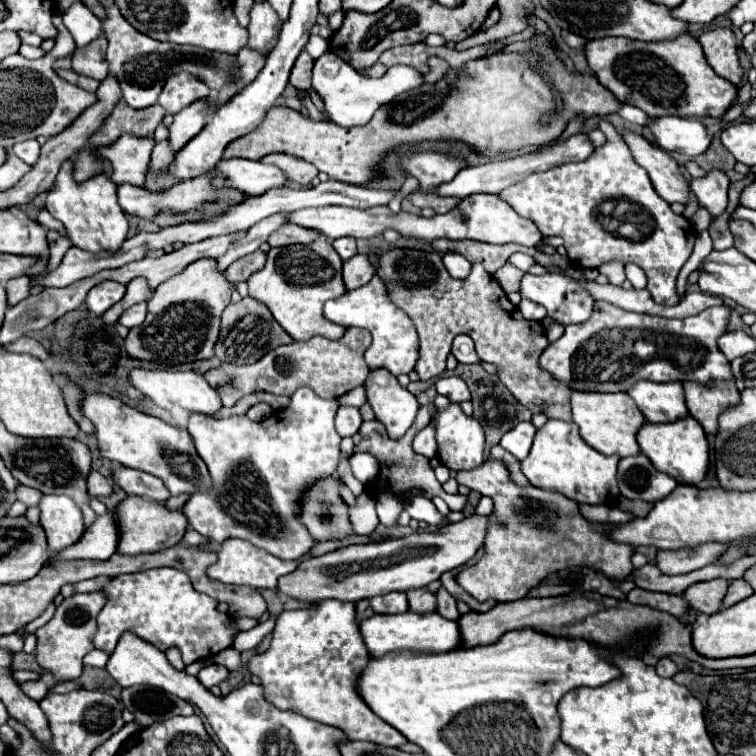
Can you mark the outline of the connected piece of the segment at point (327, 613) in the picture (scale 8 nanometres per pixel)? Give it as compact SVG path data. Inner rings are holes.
M320 602L312 610L288 610L282 612L274 626L274 636L270 642L270 648L264 654L256 654L248 662L248 672L252 676L260 678L260 684L264 688L264 696L270 704L274 704L280 710L292 710L298 714L304 714L306 718L318 720L326 726L334 726L346 734L350 740L368 740L382 746L402 746L406 738L380 720L358 696L354 682L358 680L360 670L368 662L368 650L364 646L364 640L356 628L356 608L350 602Z

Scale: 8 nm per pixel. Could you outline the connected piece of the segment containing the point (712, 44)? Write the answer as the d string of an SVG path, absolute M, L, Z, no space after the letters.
M730 28L708 30L698 38L698 42L714 72L740 86L744 78L744 68L738 60L738 42L734 32Z

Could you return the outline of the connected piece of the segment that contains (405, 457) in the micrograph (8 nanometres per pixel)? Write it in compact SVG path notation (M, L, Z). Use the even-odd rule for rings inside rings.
M420 406L414 424L412 424L412 426L408 428L408 432L406 432L402 438L398 438L398 440L388 438L386 428L384 428L378 420L364 422L362 428L360 428L362 442L360 442L358 446L354 446L354 454L356 454L356 452L370 452L370 454L378 460L378 464L380 464L380 472L378 472L376 480L374 480L372 486L370 486L370 492L372 492L374 496L384 494L384 492L392 492L392 494L400 496L400 490L402 490L402 500L412 498L412 496L424 496L424 498L432 500L434 496L440 496L440 498L450 506L450 510L462 510L464 504L466 504L466 498L460 496L460 494L456 494L456 496L446 494L446 492L442 490L442 484L440 484L440 482L436 480L436 476L434 476L434 468L430 466L430 460L428 460L426 456L420 456L420 454L416 454L416 452L412 450L412 438L416 436L418 430L426 428L426 426L430 424L430 420L432 420L430 408L428 408L428 406Z

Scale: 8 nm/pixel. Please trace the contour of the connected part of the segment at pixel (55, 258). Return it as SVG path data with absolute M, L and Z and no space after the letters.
M48 230L48 242L50 242L50 264L48 264L48 272L52 272L52 268L56 268L62 260L62 256L66 254L66 250L72 246L70 240L54 230Z

